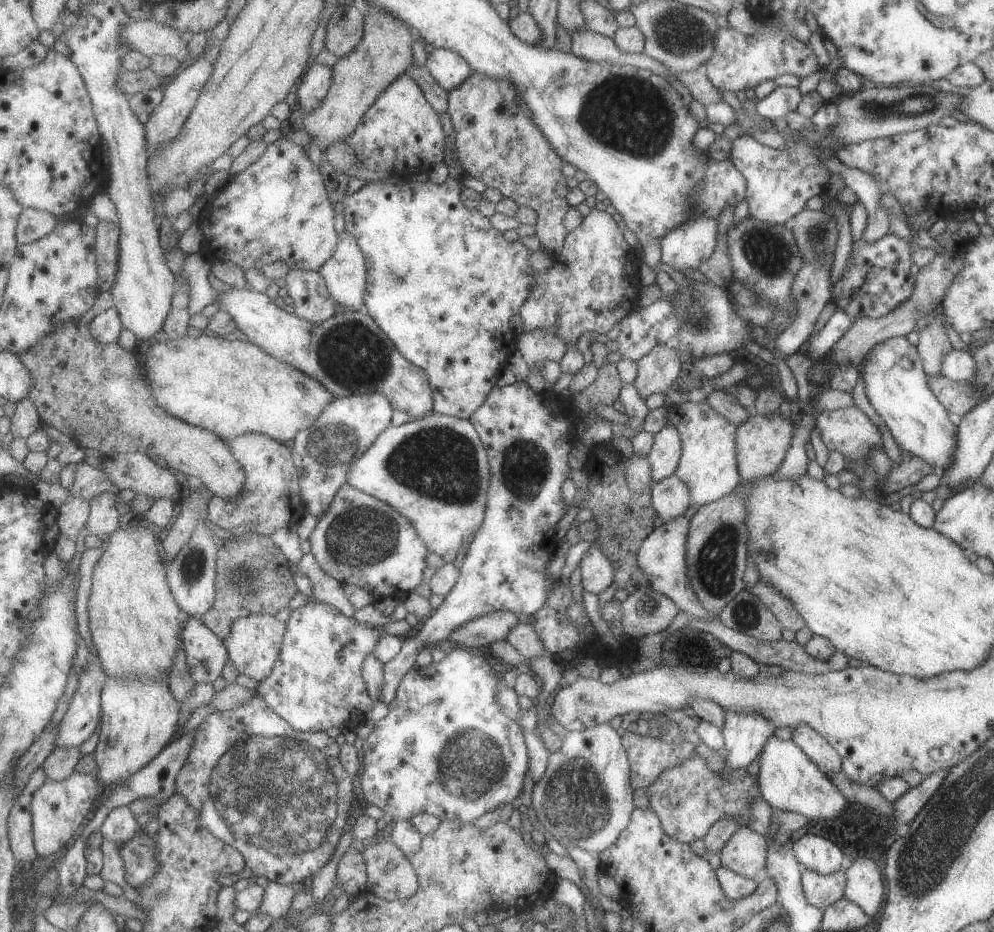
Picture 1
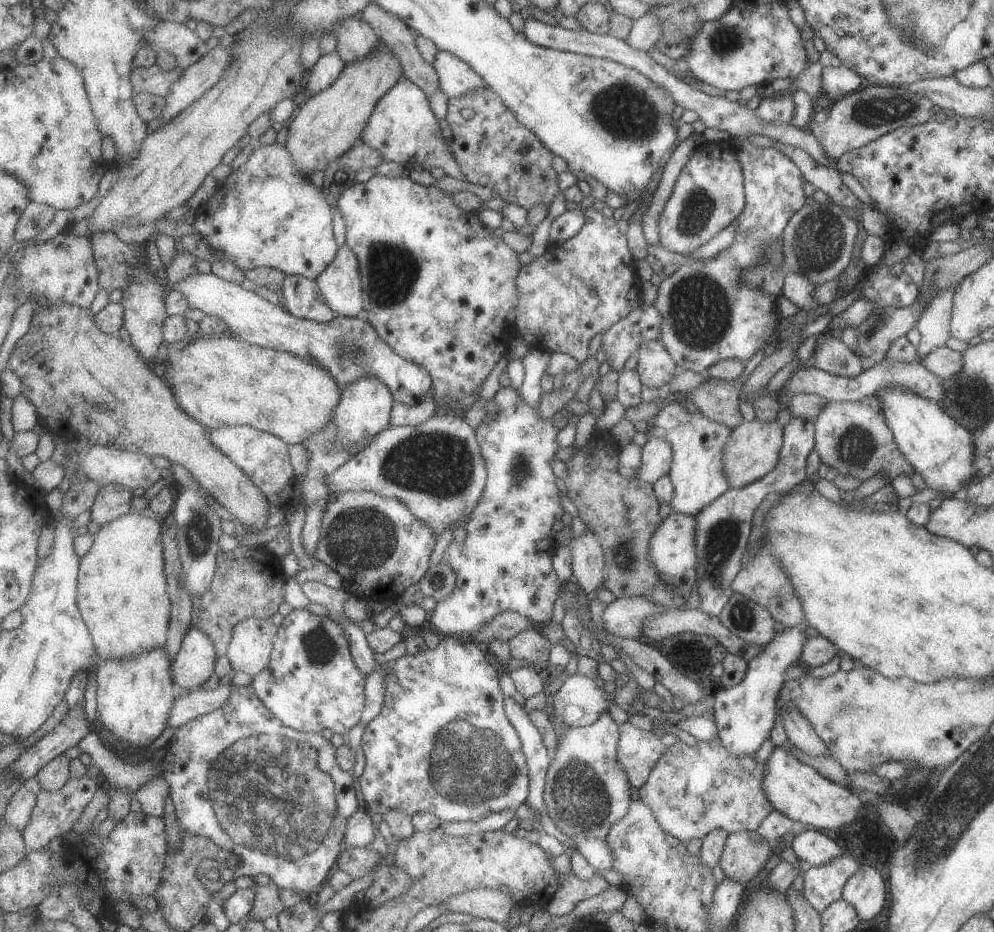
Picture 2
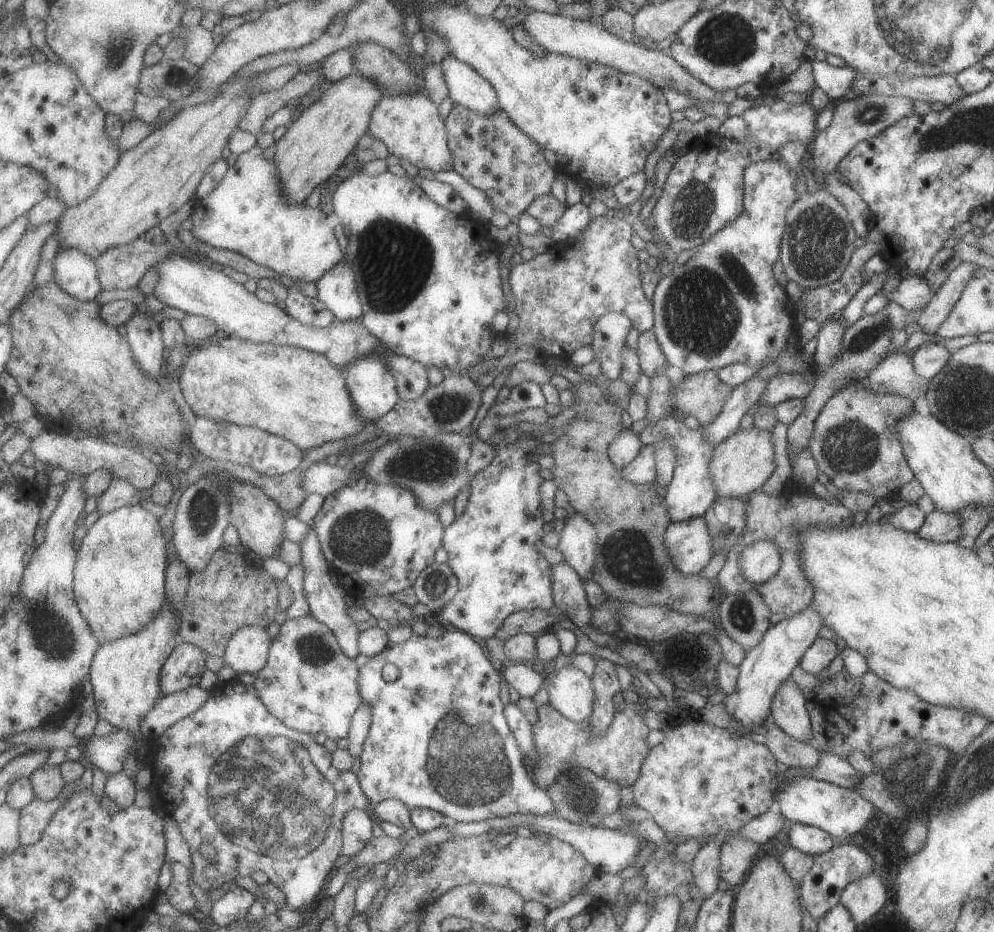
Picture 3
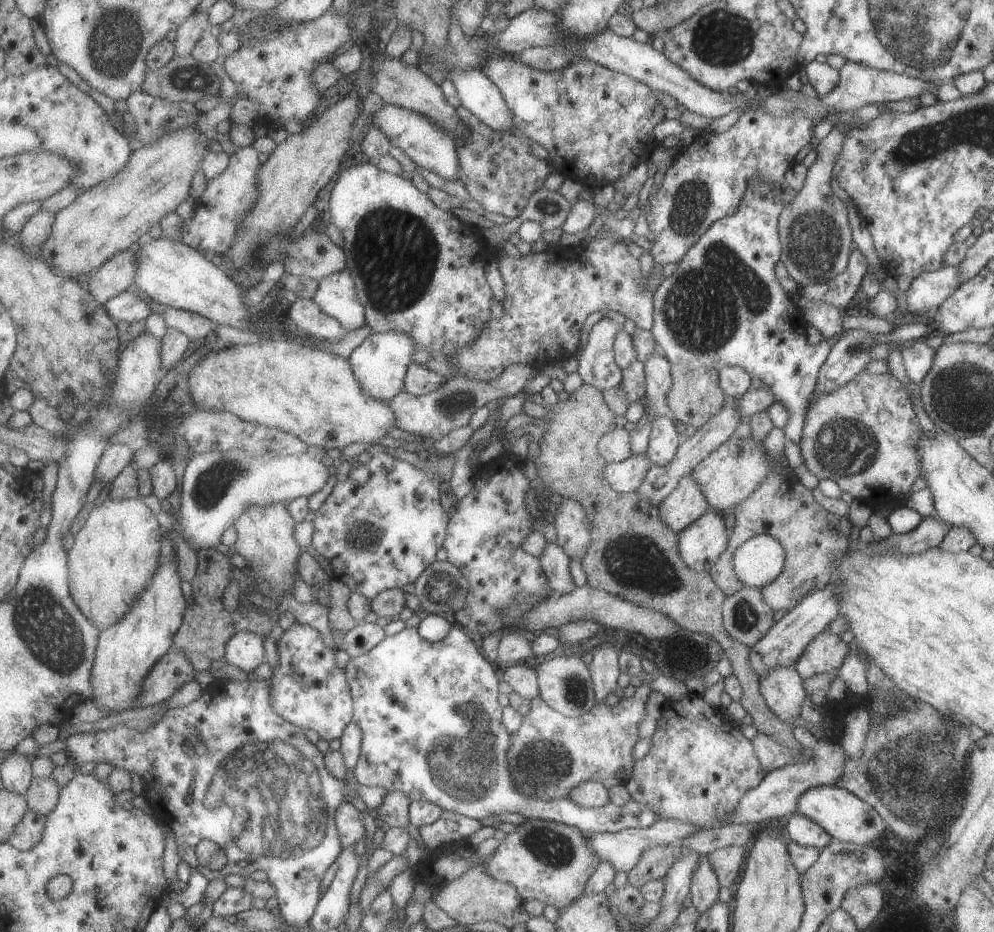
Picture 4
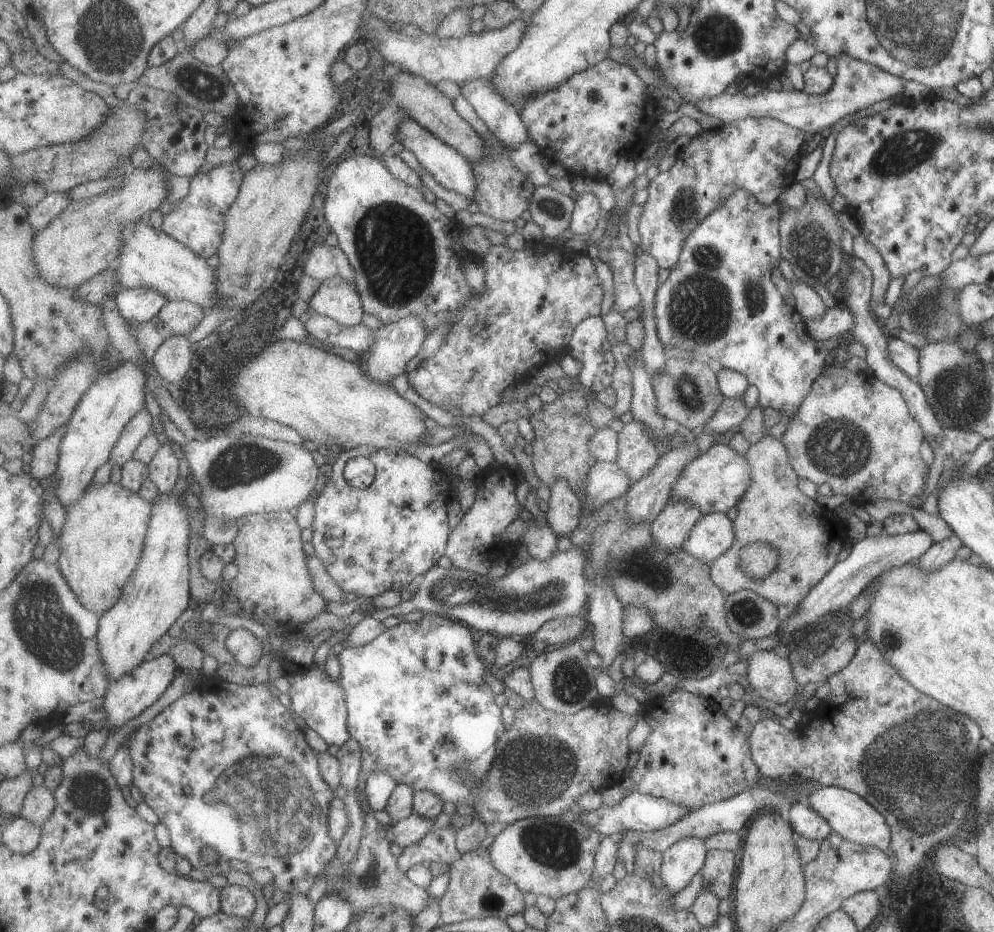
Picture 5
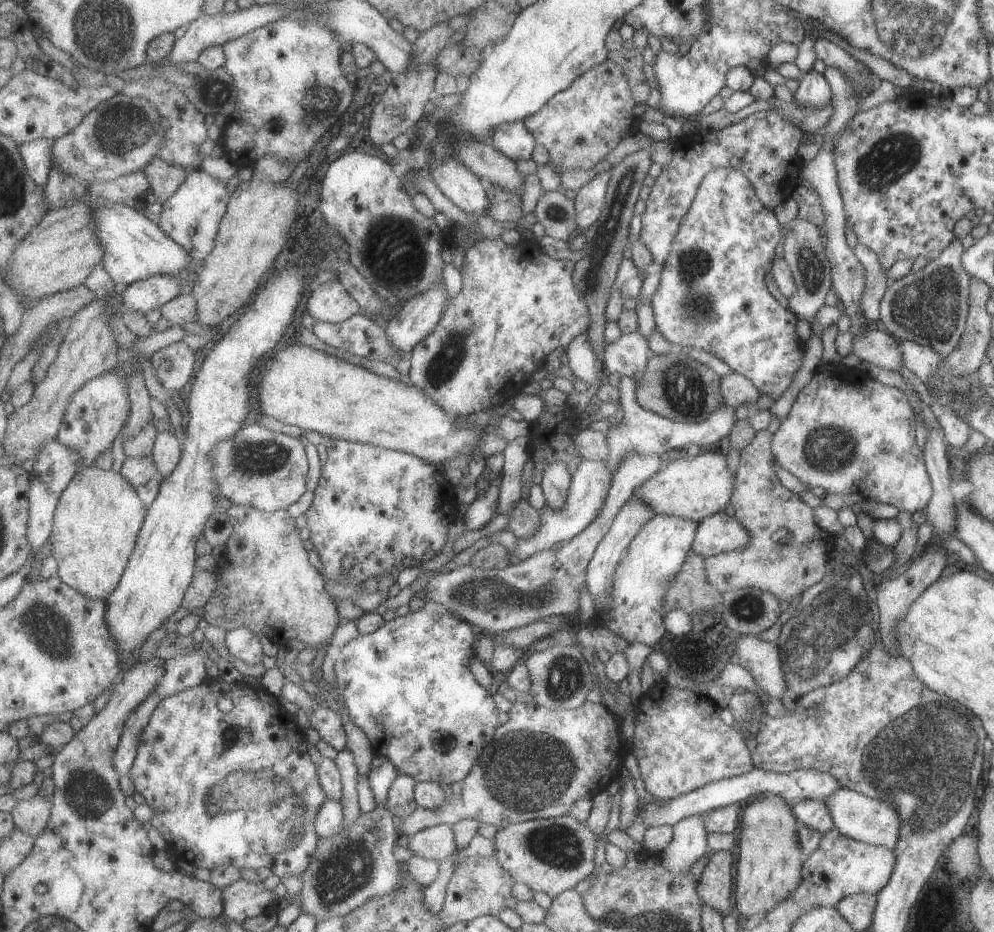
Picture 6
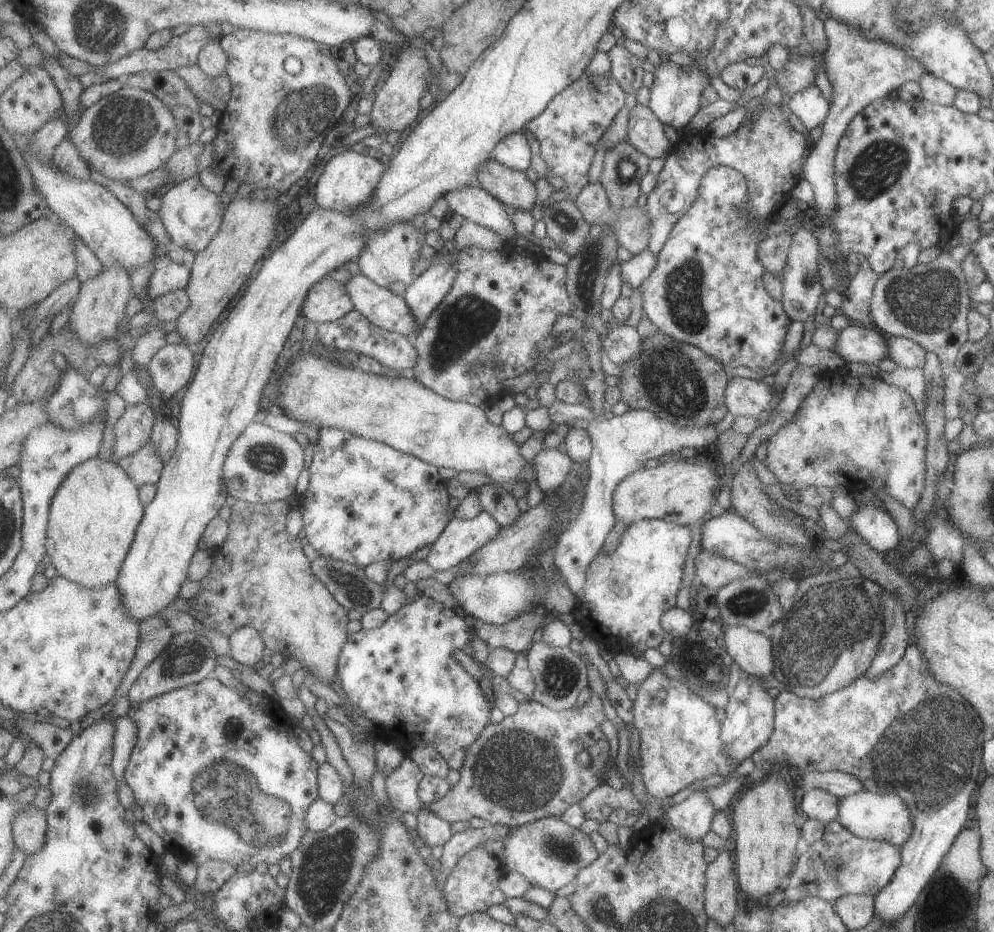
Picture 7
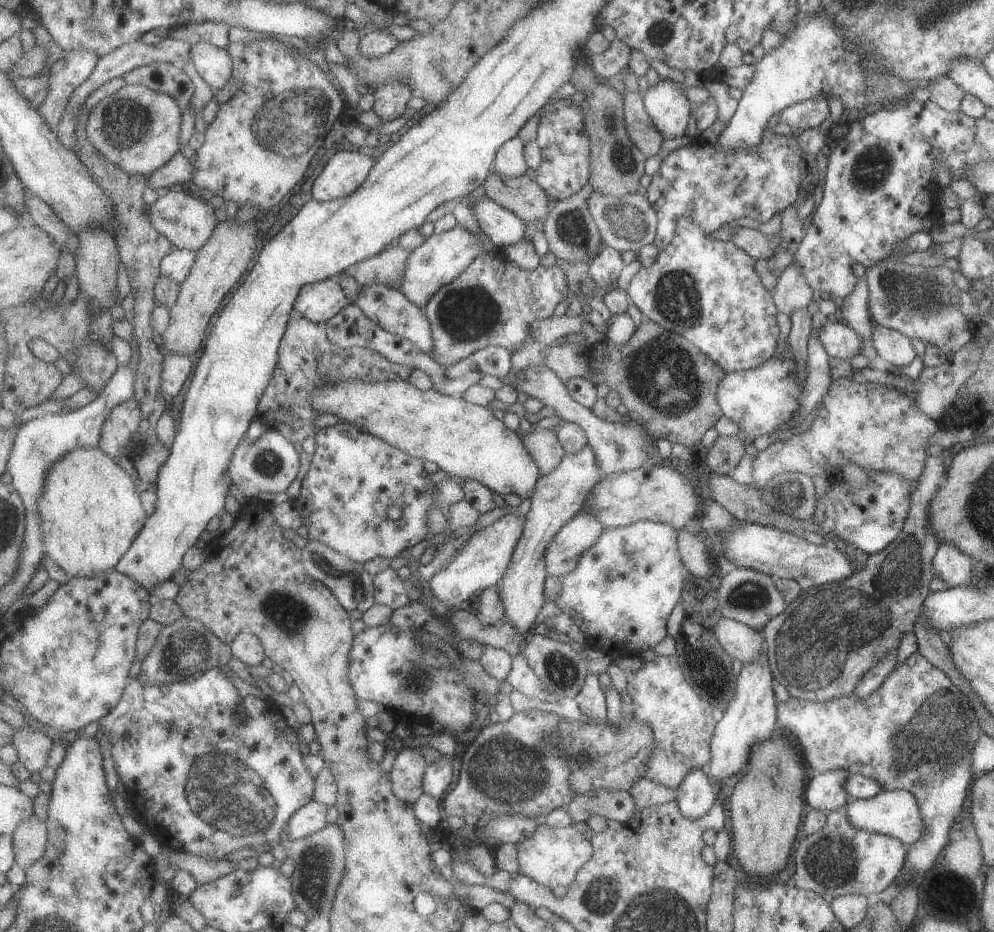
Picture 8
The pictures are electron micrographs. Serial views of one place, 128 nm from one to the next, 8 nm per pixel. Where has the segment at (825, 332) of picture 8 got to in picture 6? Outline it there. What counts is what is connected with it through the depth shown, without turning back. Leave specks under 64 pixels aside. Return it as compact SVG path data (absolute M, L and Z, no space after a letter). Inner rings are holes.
M871 325L864 336L853 335L852 349L860 362L870 362L884 370L898 371L904 368L900 354L899 340L883 330L880 326Z

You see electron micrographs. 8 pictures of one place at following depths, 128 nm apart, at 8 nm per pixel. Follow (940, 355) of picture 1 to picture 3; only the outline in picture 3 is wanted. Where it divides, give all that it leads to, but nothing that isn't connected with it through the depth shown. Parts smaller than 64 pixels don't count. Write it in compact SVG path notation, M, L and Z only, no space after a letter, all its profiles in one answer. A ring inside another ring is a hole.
M962 262L958 268L954 268L950 272L948 280L940 286L940 289L932 296L932 300L921 312L920 319L917 321L919 330L929 336L937 335L938 328L942 326L942 322L946 320L946 316L950 314L950 310L960 299L966 284L970 282L970 278L974 276L978 267L975 263Z

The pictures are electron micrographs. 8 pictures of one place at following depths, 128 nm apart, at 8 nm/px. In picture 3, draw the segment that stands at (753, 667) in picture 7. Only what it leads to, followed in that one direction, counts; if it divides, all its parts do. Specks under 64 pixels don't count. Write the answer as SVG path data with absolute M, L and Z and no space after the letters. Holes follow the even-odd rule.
M789 679L782 682L774 694L770 708L771 718L786 734L808 743L813 738L813 730L807 708L808 700L804 697L802 688Z

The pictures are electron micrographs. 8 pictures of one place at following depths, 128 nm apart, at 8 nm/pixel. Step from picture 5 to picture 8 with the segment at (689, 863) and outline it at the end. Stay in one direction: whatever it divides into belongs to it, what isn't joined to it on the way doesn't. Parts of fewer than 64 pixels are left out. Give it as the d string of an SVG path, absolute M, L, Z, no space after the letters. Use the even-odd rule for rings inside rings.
M702 768L690 770L690 774L686 774L676 792L675 802L686 818L704 816L706 812L710 812L718 797L713 792L706 769Z

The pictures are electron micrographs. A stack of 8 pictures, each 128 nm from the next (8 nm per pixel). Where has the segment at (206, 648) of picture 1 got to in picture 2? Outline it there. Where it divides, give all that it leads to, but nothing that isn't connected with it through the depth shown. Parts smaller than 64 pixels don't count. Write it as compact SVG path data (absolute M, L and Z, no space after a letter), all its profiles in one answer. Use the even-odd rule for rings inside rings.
M193 626L173 664L178 689L200 689L204 682L208 682L217 673L219 658L214 639L205 630Z

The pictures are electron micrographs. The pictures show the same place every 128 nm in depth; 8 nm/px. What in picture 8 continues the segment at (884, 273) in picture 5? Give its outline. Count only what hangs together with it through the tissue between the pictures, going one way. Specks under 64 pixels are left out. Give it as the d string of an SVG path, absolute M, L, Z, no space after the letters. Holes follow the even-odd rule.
M866 276L857 280L856 288L844 298L840 309L844 322L854 330L855 334L858 334L858 338L862 338L860 354L873 364L879 355L872 344L874 321L869 312L869 286Z

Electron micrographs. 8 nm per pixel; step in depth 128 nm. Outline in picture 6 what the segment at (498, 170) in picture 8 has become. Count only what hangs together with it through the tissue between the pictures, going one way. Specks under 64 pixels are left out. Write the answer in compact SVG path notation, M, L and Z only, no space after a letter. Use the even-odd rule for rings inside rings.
M506 122L496 130L493 145L512 160L532 160L539 145L526 122Z

